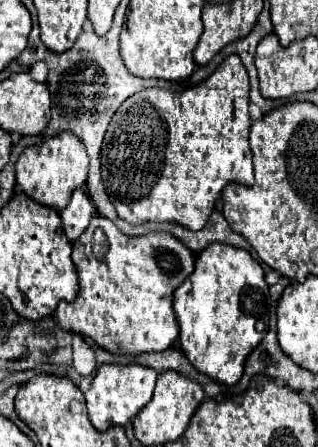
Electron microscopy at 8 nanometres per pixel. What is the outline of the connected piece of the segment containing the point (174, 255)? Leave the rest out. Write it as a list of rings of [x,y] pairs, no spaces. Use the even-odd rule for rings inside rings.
[[[95,215],[87,231],[73,243],[73,261],[79,273],[79,293],[73,303],[65,303],[65,301],[59,303],[55,311],[55,319],[59,327],[93,339],[99,347],[103,347],[109,353],[139,355],[139,353],[151,353],[151,351],[165,351],[173,347],[173,343],[179,337],[179,323],[173,313],[173,291],[195,269],[193,251],[187,251],[187,247],[183,247],[179,239],[175,239],[173,235],[167,235],[165,231],[161,233],[153,231],[141,237],[127,237],[111,221],[107,221],[101,215]],[[95,227],[101,227],[109,241],[109,251],[107,251],[105,261],[97,261],[91,251]]]

